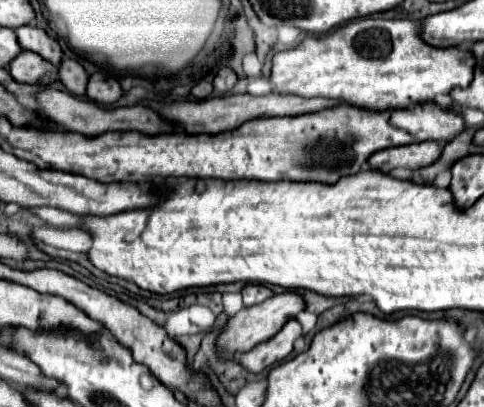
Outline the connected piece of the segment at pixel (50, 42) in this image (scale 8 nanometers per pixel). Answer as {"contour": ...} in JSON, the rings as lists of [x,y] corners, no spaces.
{"contour":[[[26,25],[26,27],[18,27],[16,29],[16,35],[18,35],[18,43],[22,49],[26,51],[32,51],[32,53],[38,53],[40,57],[44,57],[46,61],[54,63],[54,65],[60,65],[62,61],[62,47],[58,45],[58,41],[54,37],[50,37],[44,29],[38,29],[38,27],[32,27],[32,25]]]}

